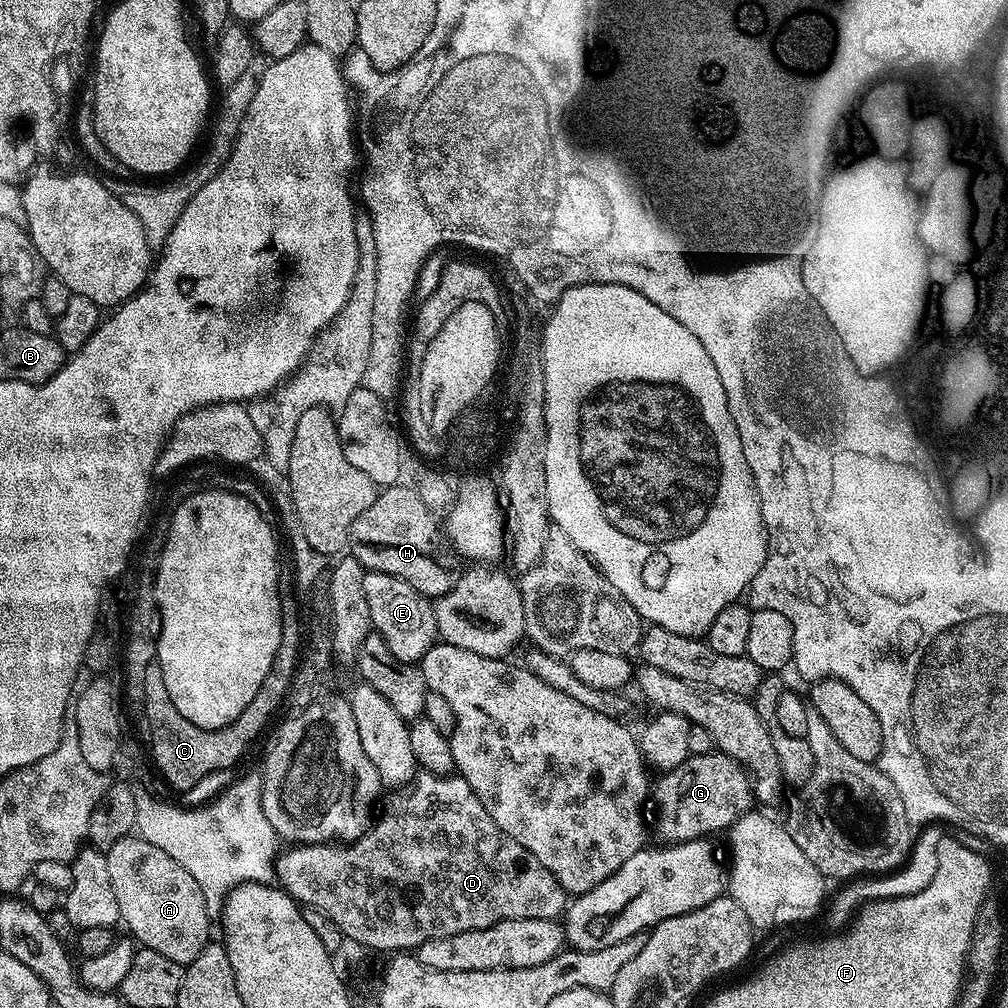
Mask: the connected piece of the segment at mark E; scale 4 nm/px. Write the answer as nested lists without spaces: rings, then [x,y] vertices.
[[[365,571],[362,587],[375,632],[386,638],[394,656],[407,664],[416,664],[437,643],[436,609],[429,597],[422,595],[410,582],[394,578],[394,574]]]

